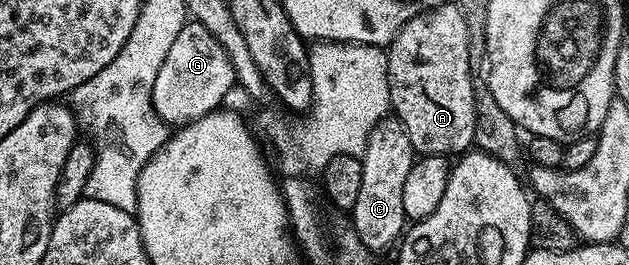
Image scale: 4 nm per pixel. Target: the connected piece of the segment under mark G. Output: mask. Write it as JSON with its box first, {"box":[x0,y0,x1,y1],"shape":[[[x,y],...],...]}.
{"box":[152,22,236,128],"shape":[[[188,22],[180,30],[176,42],[168,49],[168,55],[156,74],[152,90],[154,112],[159,120],[172,128],[179,128],[198,121],[222,105],[226,92],[236,84],[235,71],[220,46],[208,30],[197,22]]]}

